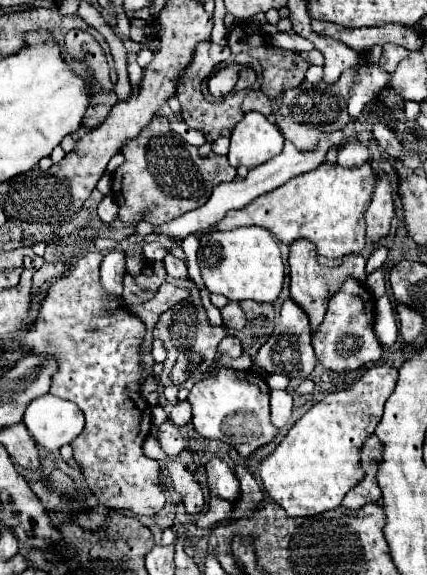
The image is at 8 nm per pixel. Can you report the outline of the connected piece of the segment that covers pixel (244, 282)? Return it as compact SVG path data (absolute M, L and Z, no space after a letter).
M239 227L231 231L209 231L199 239L199 267L209 293L225 295L229 301L275 301L283 287L285 267L279 245L271 231L261 227Z

